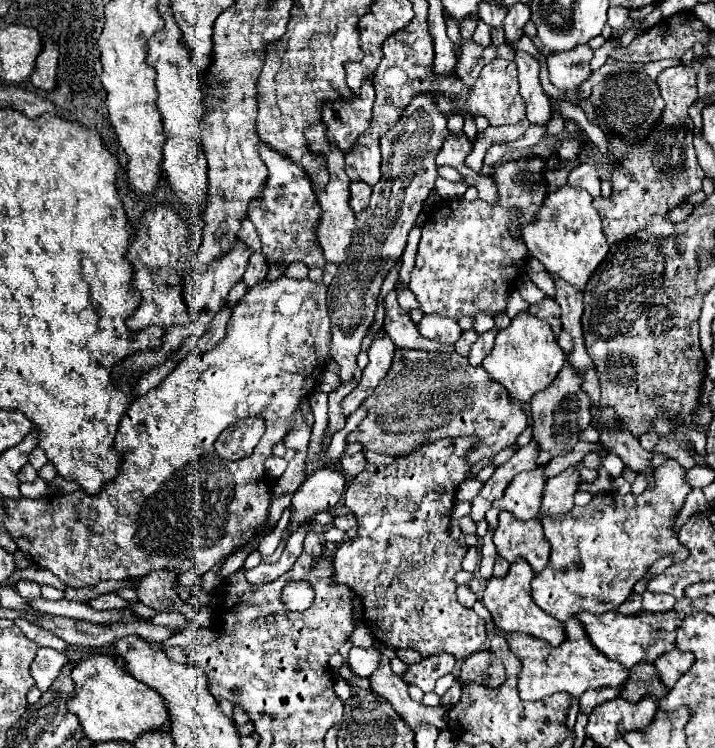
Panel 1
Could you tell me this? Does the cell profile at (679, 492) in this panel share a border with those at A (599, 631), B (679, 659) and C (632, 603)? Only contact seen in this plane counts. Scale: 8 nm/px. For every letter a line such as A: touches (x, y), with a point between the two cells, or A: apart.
A: touches (595, 613)
B: apart
C: touches (624, 600)

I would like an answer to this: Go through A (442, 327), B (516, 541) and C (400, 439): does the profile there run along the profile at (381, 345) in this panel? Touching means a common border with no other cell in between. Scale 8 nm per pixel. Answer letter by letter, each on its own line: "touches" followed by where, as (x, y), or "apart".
A: apart
B: apart
C: touches (382, 378)

